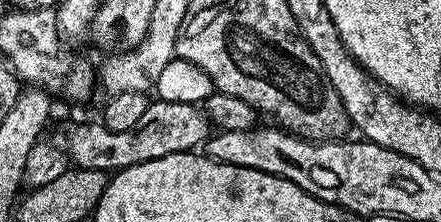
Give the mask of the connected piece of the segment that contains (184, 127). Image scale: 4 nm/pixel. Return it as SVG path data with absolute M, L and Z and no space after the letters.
M154 99L147 114L131 130L111 132L100 122L77 124L69 132L67 156L77 168L94 168L106 174L130 168L139 162L151 162L167 154L179 154L204 145L211 135L211 120L196 104L180 104Z

